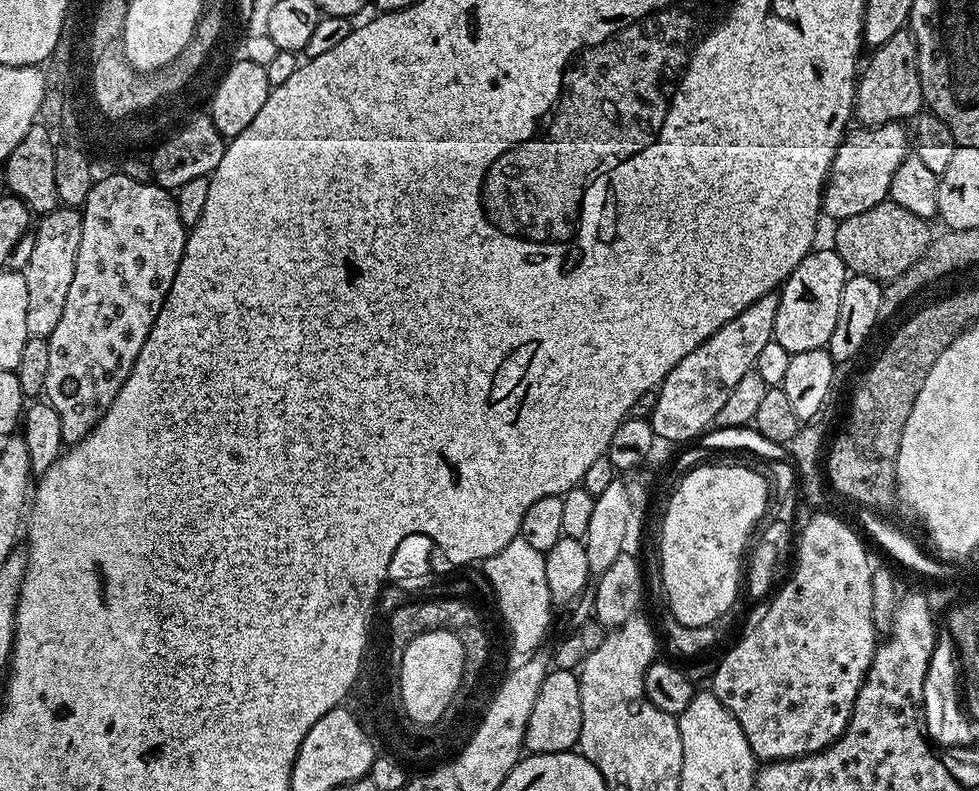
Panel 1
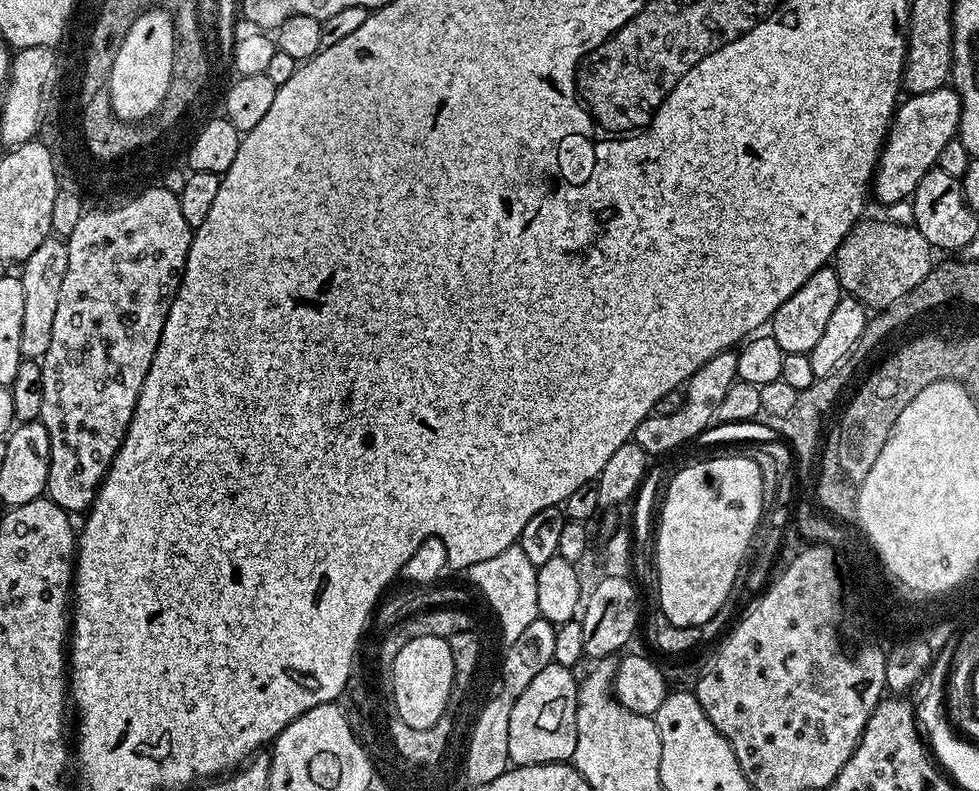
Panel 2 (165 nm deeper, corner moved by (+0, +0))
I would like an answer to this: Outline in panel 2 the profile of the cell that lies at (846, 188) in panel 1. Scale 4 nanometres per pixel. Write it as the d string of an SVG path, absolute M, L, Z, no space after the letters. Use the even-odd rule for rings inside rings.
M945 86L917 96L901 99L892 124L888 127L888 138L880 149L880 159L870 185L874 196L884 204L907 201L912 191L926 178L931 168L937 167L946 142L957 139L960 130L962 102L955 88Z

